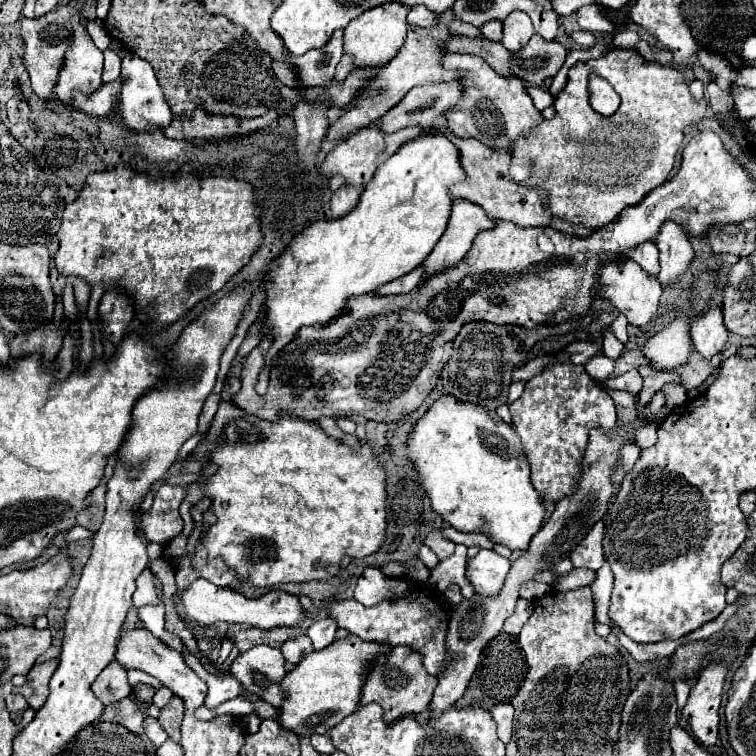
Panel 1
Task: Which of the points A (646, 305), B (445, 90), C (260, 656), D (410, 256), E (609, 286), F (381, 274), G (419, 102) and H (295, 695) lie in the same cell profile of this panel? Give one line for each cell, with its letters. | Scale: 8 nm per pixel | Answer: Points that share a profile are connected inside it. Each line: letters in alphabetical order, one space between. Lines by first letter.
A E
B G
C
D F
H

